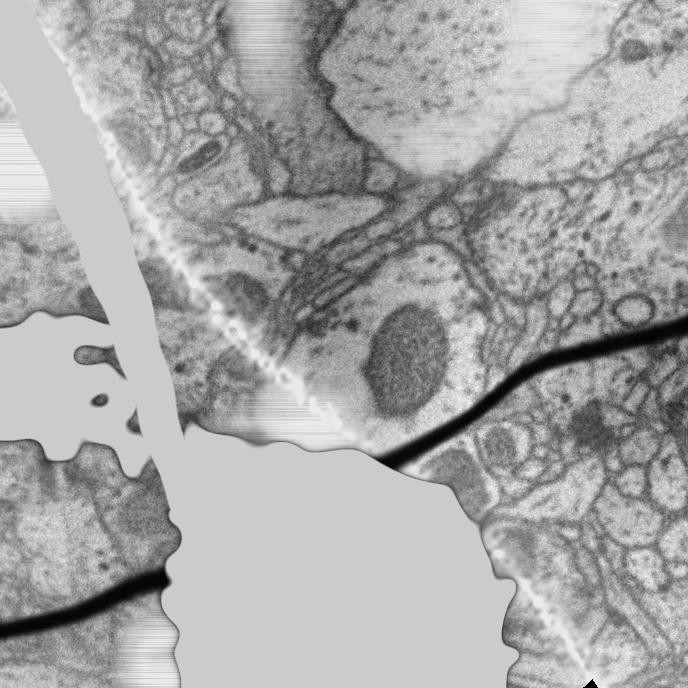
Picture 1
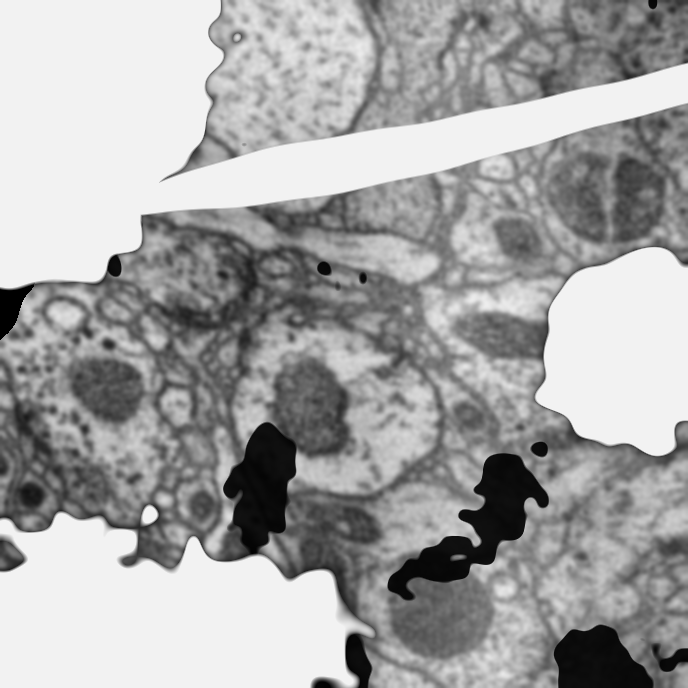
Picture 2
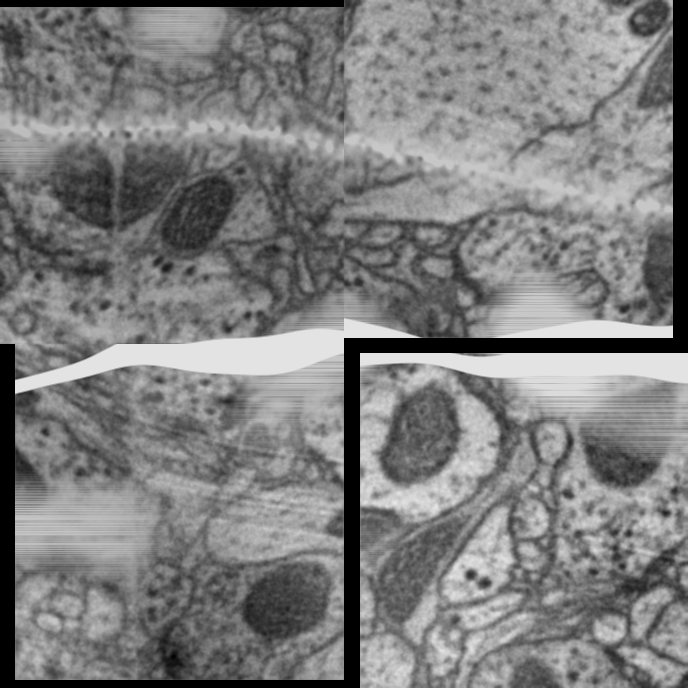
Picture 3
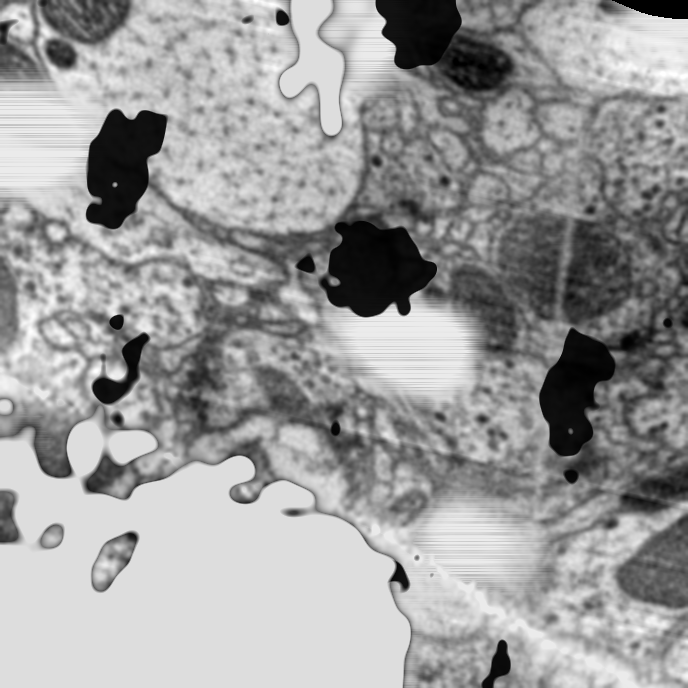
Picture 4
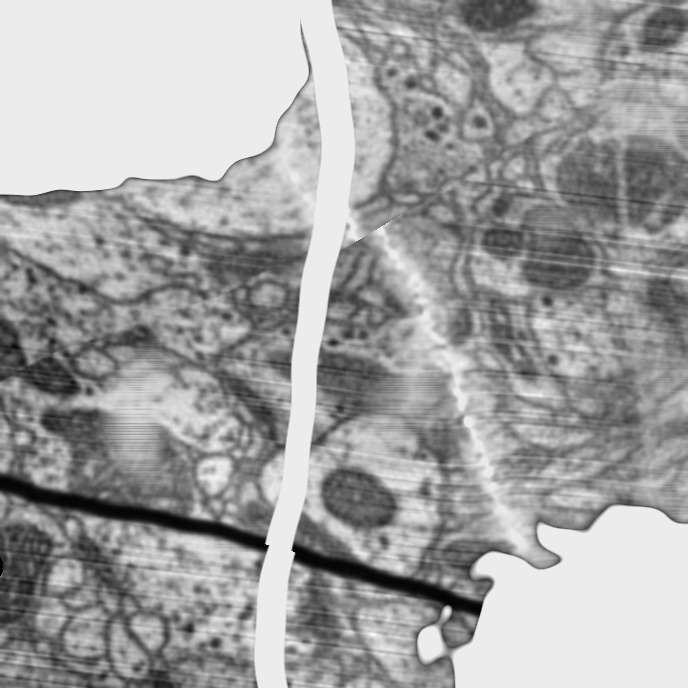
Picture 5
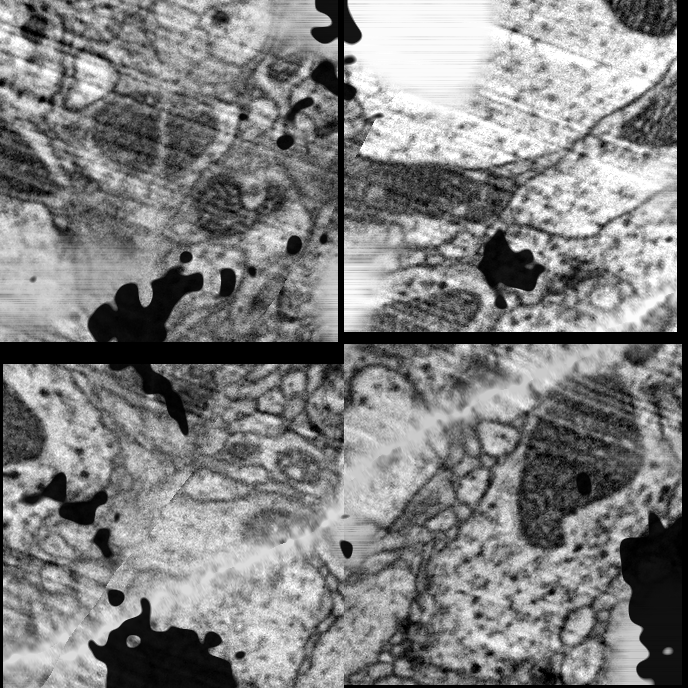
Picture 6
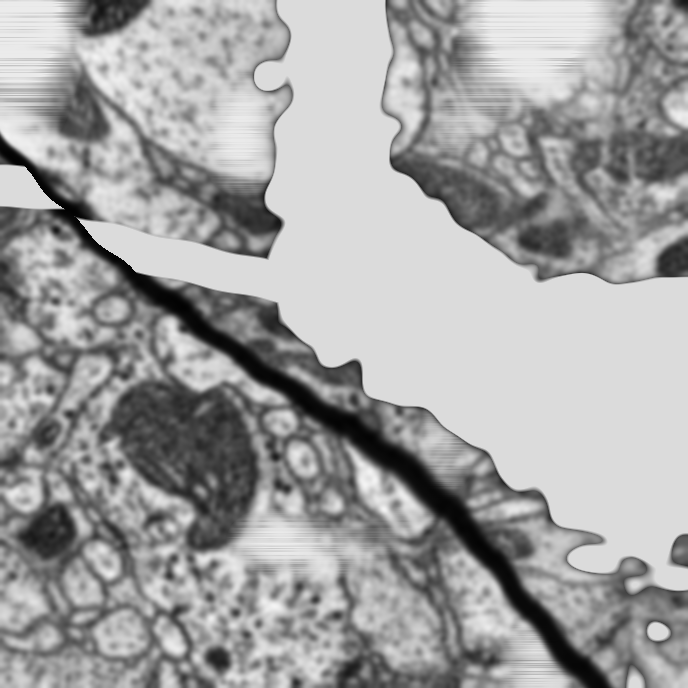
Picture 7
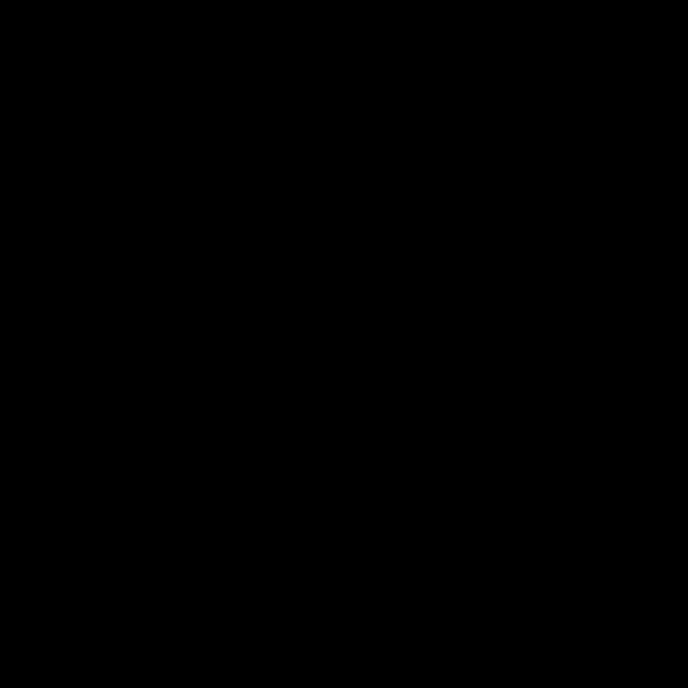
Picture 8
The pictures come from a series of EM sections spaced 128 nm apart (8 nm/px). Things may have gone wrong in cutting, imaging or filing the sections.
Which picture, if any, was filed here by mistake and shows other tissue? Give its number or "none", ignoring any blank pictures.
none

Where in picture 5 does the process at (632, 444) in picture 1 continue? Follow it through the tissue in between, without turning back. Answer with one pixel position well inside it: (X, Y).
(9, 565)

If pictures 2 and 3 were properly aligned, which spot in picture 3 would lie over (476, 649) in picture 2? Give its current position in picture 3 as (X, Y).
(254, 642)

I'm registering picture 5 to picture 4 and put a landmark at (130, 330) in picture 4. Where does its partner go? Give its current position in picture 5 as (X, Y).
(175, 351)

